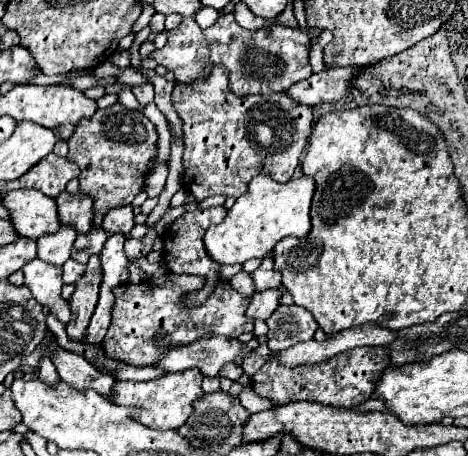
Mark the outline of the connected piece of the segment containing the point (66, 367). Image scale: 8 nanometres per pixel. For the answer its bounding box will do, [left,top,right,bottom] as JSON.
[52,347,114,397]

